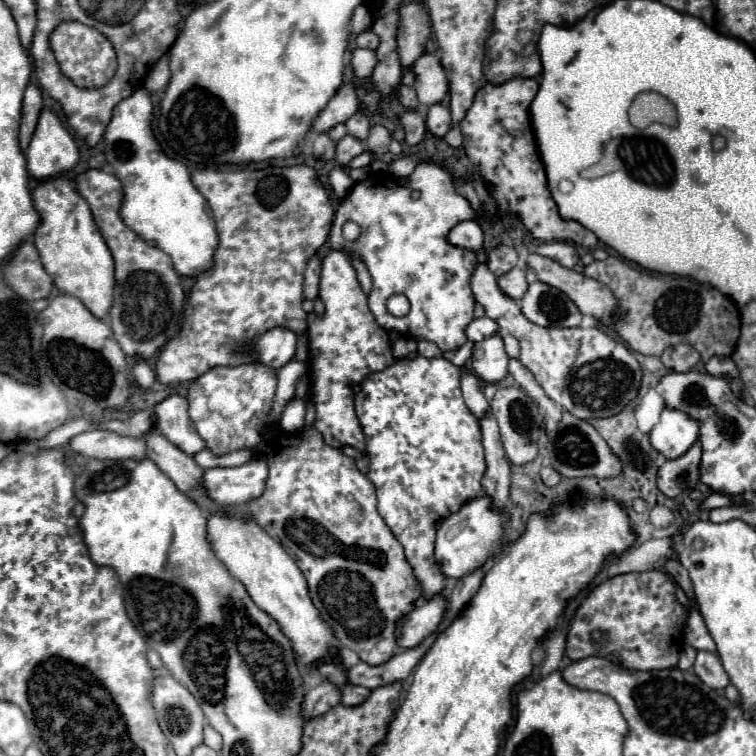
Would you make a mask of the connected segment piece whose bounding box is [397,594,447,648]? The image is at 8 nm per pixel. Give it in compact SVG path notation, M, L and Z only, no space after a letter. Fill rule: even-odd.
M435 594L433 598L425 598L407 618L403 618L397 626L397 636L401 636L403 648L419 646L427 636L431 636L439 624L443 622L447 612L447 598L443 594Z

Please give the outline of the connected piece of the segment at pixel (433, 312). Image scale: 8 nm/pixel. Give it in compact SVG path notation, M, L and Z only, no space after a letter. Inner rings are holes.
M419 164L409 178L409 186L401 186L395 178L389 178L389 176L373 176L363 182L357 182L347 194L347 198L341 202L339 210L335 212L333 228L329 234L329 246L333 250L349 248L365 262L373 280L373 288L367 296L367 304L377 324L385 332L391 332L391 328L395 328L395 332L399 332L401 336L409 336L417 342L429 340L429 342L435 342L441 350L457 350L467 342L465 328L473 320L475 298L471 298L469 278L477 268L477 256L471 254L471 250L455 250L455 246L447 246L445 238L451 226L463 220L471 220L473 216L475 212L471 210L469 202L455 192L453 178L447 170L443 170L437 164ZM347 220L357 222L361 226L361 236L355 242L347 242L341 234L341 228ZM393 294L405 294L409 298L411 310L407 316L397 318L387 312L385 302Z

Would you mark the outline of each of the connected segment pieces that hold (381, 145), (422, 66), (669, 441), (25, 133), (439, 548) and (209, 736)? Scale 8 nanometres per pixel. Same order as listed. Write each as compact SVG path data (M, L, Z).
M383 126L371 128L369 138L367 138L367 148L371 154L385 154L389 148L389 142L391 142L391 136L389 136L387 128L383 128Z
M423 54L411 66L411 70L415 74L415 92L417 92L419 102L423 106L439 104L449 90L447 74L439 62L439 56L437 54Z
M663 408L659 422L651 430L651 444L665 458L679 458L699 438L699 422L683 410Z
M29 84L25 90L25 98L23 98L23 118L21 118L21 132L19 132L19 144L21 150L27 150L29 140L35 132L39 114L43 110L43 100L41 100L41 92L35 84Z
M483 498L467 502L459 512L445 518L437 528L437 540L435 540L435 562L439 564L443 576L461 578L463 574L467 574L467 570L475 570L479 562L485 562L491 556L495 544L499 542L499 536L503 532L503 520L505 514L491 514Z
M205 726L205 744L211 746L213 750L221 750L221 746L223 746L223 738L221 738L221 734L219 734L215 728Z

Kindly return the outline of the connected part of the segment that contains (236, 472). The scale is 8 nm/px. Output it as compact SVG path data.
M253 458L239 468L211 468L205 470L203 484L219 504L225 506L245 506L247 502L259 498L267 482L267 460Z

